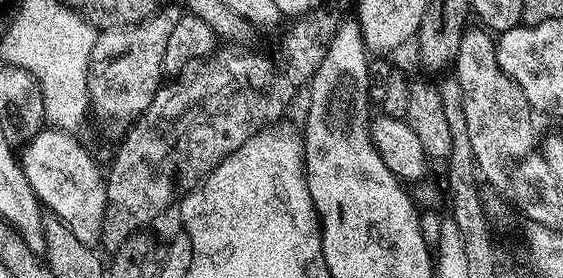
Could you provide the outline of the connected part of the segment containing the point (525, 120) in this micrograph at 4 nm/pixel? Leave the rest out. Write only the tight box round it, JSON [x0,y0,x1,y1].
[452,30,535,188]

